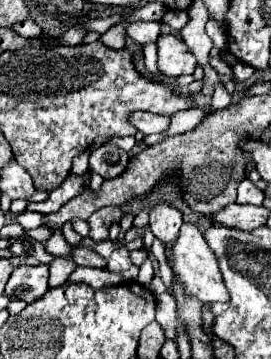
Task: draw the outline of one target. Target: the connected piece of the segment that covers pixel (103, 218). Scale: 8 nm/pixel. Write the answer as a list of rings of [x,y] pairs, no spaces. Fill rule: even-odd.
[[[103,207],[95,211],[87,223],[89,223],[89,237],[99,243],[103,239],[109,239],[109,227],[113,223],[119,223],[123,219],[123,211],[119,207]]]

